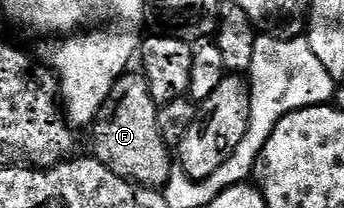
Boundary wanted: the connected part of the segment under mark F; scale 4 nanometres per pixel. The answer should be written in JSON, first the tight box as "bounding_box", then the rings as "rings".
{"bounding_box":[91,70,175,189],"rings":[[[137,70],[126,71],[115,82],[100,114],[91,125],[92,155],[100,164],[107,166],[107,170],[119,174],[125,180],[142,184],[144,188],[164,189],[173,173],[175,160],[165,139],[161,137],[158,111],[159,105],[151,98],[151,90],[144,76]]]}

